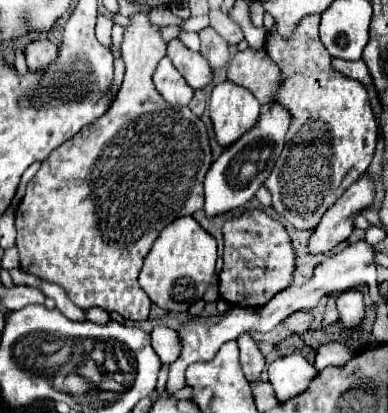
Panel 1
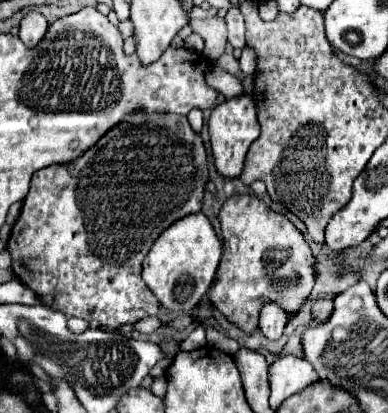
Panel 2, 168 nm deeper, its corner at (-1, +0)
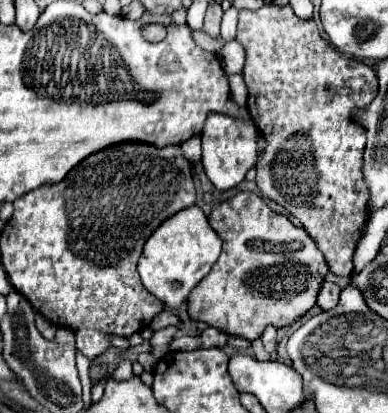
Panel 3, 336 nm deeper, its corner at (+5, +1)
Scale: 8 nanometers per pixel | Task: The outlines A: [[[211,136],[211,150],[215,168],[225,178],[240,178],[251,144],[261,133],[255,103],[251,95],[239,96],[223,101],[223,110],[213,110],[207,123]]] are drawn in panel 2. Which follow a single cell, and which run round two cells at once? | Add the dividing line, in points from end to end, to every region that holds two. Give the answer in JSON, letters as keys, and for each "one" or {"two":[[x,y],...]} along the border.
{"A":"one"}

